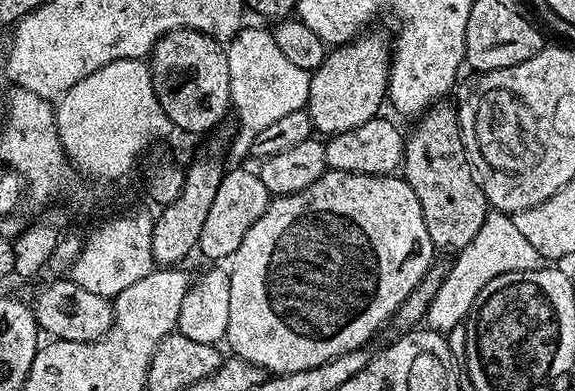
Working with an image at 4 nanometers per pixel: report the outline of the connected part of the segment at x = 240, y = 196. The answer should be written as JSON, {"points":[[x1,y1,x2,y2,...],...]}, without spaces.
{"points":[[242,169,225,170,222,181,218,185,218,194,210,204,210,214,202,224,202,237,198,248,199,254,204,254,208,261,228,261,232,254,242,245,242,237,250,233,250,225,266,213,270,196,266,185,262,185,259,174,255,170,238,171]]}

